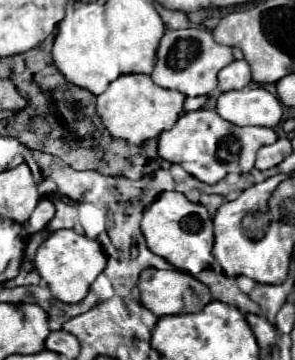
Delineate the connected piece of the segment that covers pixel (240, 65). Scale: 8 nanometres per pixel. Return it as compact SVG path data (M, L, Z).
M232 61L218 73L218 85L222 91L232 91L232 89L244 89L250 85L250 65L246 61Z

